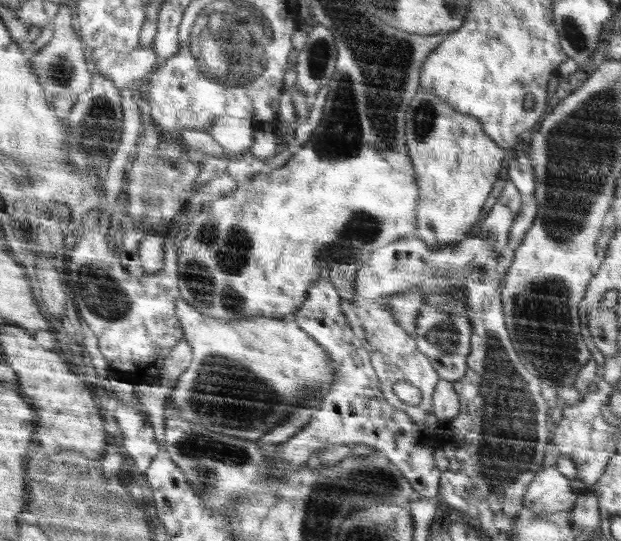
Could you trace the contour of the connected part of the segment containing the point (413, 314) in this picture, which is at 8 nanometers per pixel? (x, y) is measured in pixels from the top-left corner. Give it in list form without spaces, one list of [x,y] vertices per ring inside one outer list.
[[[400,292],[400,294],[380,298],[380,300],[384,300],[391,307],[392,314],[395,315],[399,325],[403,326],[409,335],[415,336],[420,312],[426,304],[425,295],[426,292]]]

